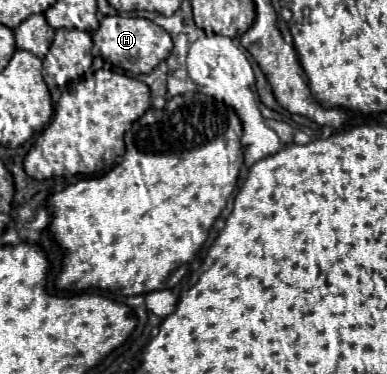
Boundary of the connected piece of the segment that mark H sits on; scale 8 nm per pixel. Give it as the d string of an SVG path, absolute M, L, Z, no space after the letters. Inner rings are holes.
M104 16L100 28L92 34L94 57L99 56L104 61L128 70L132 74L148 74L152 72L158 62L166 60L172 52L172 38L162 30L162 26L146 20L146 18L132 18L132 16Z

